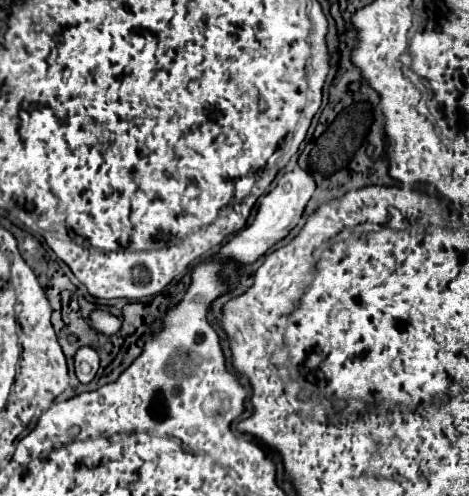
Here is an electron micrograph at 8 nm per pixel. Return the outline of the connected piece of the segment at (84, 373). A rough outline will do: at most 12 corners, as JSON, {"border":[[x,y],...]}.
{"border":[[91,347],[75,353],[75,375],[89,383],[99,369],[99,355]]}

